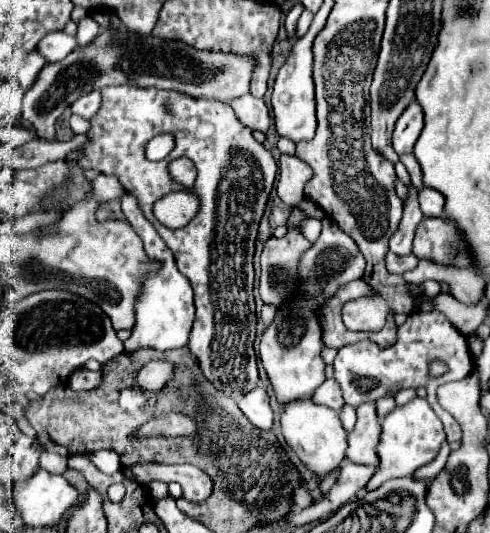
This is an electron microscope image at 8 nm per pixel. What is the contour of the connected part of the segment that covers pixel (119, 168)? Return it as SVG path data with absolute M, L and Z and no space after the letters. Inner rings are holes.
M109 86L103 88L101 94L101 108L89 120L91 143L84 147L79 166L83 170L119 176L123 188L137 196L145 218L157 228L159 236L173 252L177 268L193 286L197 316L189 338L189 350L197 356L203 376L215 390L233 400L241 400L259 382L253 352L253 252L277 164L271 152L253 138L253 130L237 120L229 104L219 100L133 86ZM161 132L171 132L177 146L165 160L151 162L143 150L145 144ZM181 156L189 158L197 168L193 190L201 198L201 208L187 226L167 230L153 216L153 204L173 190L183 190L179 182L173 182L167 170L169 162Z

